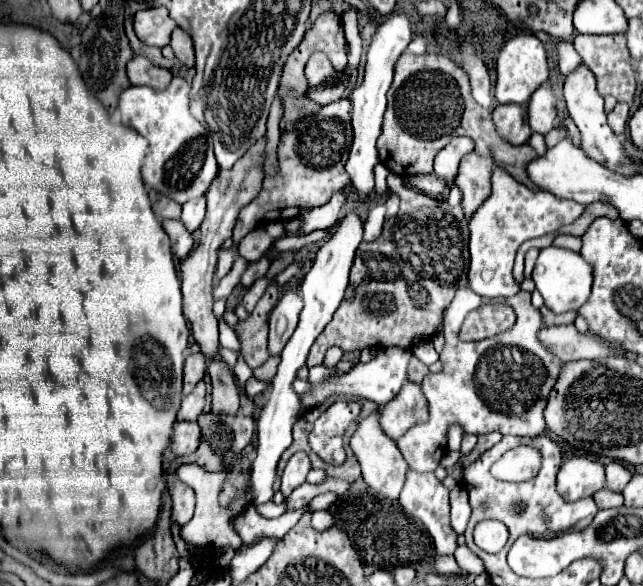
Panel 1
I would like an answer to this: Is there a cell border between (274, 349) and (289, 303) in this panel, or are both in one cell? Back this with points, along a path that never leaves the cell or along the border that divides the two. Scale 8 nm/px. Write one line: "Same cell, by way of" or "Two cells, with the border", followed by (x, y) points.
Same cell, by way of (273, 320)

